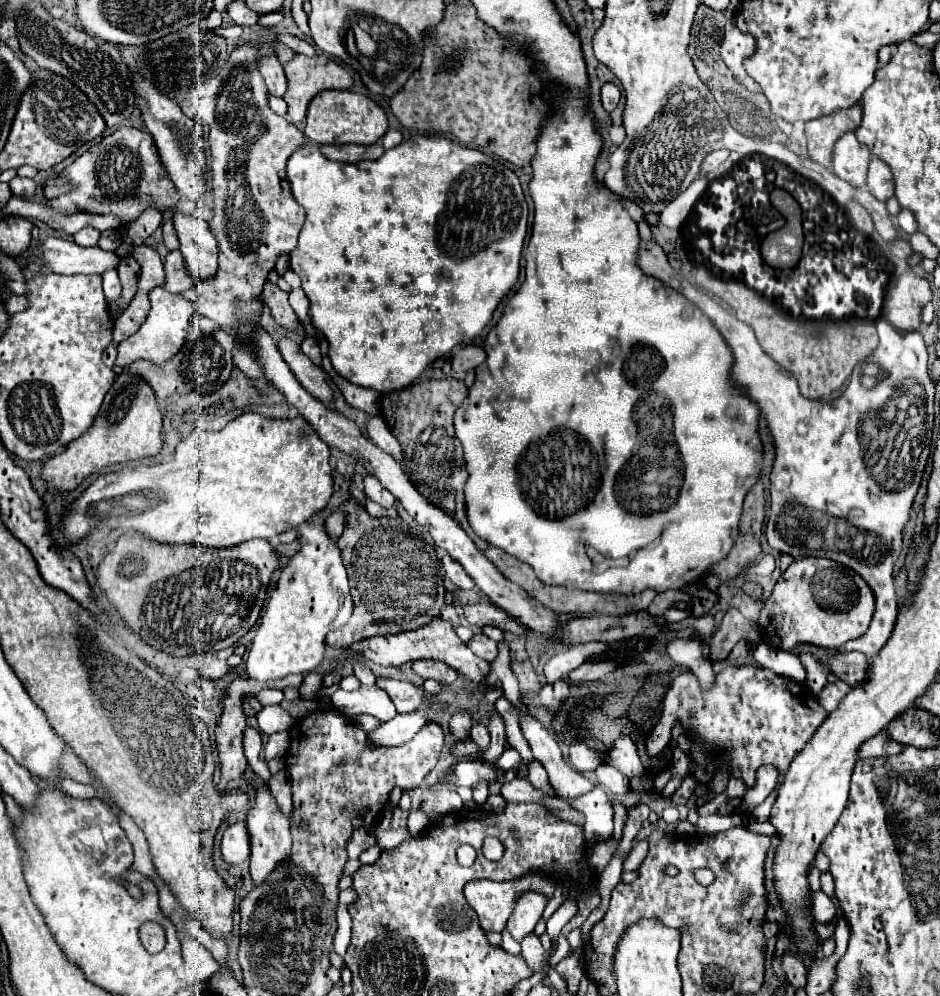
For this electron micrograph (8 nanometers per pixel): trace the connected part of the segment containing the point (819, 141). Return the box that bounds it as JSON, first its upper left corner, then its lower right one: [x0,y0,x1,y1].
[805,105,861,169]

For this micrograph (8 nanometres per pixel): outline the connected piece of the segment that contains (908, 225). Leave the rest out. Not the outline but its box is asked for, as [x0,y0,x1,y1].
[897,209,917,235]

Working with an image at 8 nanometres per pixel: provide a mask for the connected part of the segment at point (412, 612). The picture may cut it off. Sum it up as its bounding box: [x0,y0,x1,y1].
[337,499,445,641]

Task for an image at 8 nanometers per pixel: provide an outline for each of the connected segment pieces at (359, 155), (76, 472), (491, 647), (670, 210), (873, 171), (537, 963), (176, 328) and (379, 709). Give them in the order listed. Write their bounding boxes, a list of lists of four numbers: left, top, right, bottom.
[[321,145,383,163],[41,371,163,491],[467,633,498,663],[659,177,708,225],[867,157,893,201],[523,933,551,977],[115,287,195,367],[333,663,397,721]]

